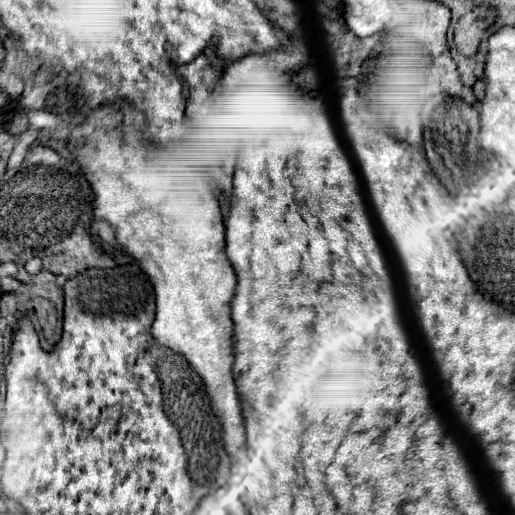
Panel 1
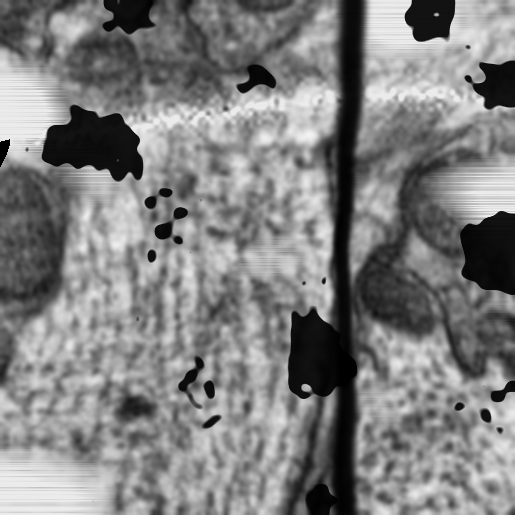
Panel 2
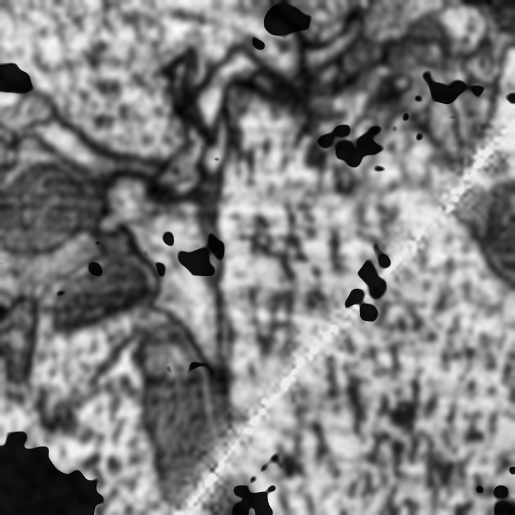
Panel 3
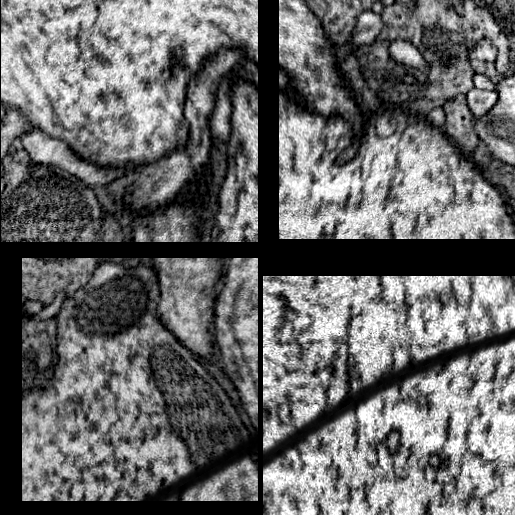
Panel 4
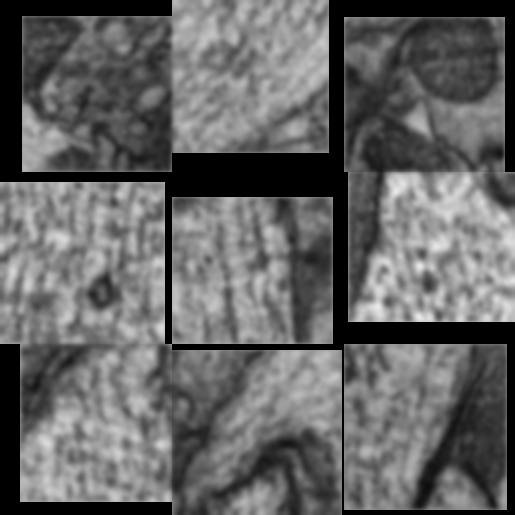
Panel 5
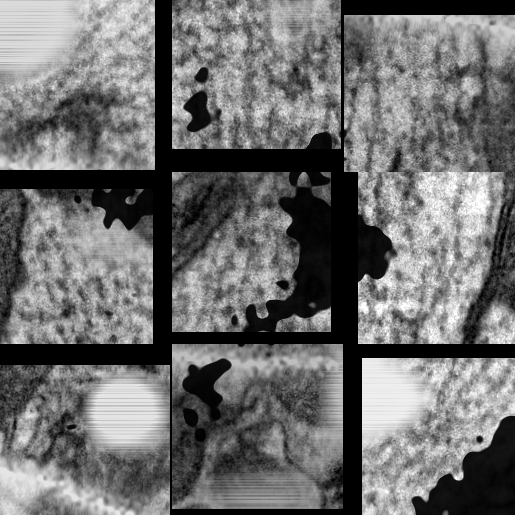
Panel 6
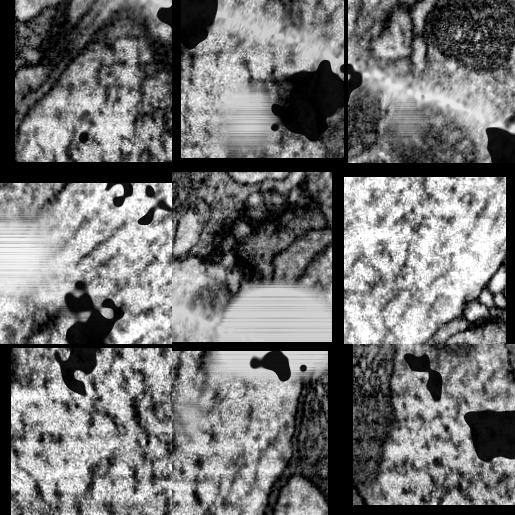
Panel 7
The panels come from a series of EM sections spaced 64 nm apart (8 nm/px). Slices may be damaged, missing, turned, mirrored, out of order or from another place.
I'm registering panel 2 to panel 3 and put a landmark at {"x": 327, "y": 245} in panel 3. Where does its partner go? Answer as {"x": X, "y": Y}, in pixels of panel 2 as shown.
{"x": 208, "y": 250}

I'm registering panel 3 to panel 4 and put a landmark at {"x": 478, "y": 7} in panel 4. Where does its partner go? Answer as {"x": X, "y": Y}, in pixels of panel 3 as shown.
{"x": 466, "y": 7}

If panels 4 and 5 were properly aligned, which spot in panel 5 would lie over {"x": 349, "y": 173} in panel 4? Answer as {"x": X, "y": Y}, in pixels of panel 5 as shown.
{"x": 181, "y": 209}

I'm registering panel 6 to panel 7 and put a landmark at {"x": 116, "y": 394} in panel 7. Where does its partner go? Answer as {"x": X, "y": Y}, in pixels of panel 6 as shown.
{"x": 274, "y": 22}

